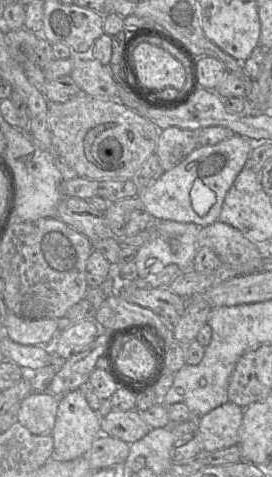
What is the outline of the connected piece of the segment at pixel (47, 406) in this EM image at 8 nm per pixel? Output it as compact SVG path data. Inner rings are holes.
M48 392L31 393L18 406L18 422L32 434L51 435L59 397Z

